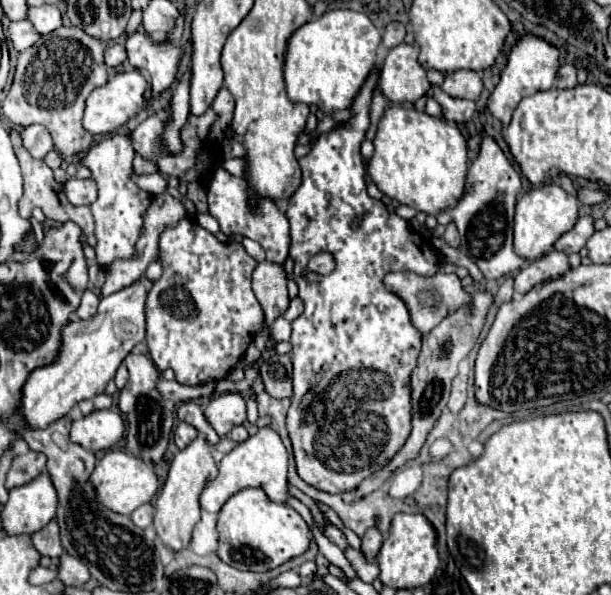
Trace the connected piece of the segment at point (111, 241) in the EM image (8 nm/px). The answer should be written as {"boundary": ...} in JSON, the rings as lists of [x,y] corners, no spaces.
{"boundary":[[[113,133],[89,147],[89,151],[81,157],[79,165],[91,171],[91,179],[97,183],[97,201],[91,203],[91,213],[95,217],[95,253],[99,267],[107,269],[117,259],[129,259],[135,253],[135,243],[143,231],[145,211],[149,209],[153,197],[139,189],[133,177],[133,159],[135,149],[129,135]]]}

